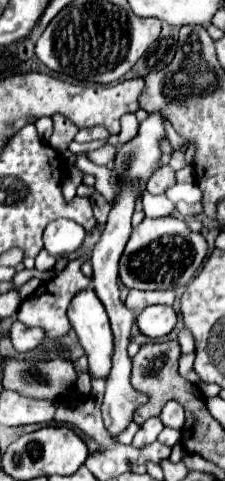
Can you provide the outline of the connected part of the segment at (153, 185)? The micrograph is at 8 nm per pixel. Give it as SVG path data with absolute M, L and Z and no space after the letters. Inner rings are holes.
M163 166L161 170L157 170L149 180L147 180L147 190L151 194L163 194L167 186L175 184L175 172L169 166Z

